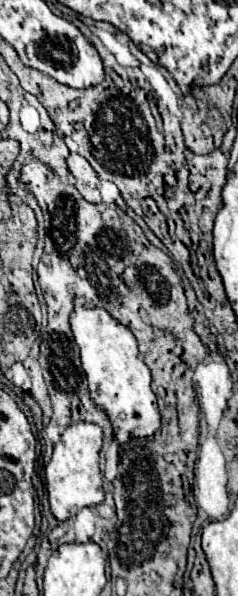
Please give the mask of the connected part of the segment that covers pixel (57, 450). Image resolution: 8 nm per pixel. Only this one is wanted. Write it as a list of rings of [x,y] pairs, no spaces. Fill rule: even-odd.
[[[84,421],[68,425],[60,437],[60,443],[54,445],[54,453],[50,463],[45,466],[44,477],[50,509],[58,521],[74,517],[82,507],[92,507],[104,501],[100,449],[102,449],[102,429],[96,423]]]

